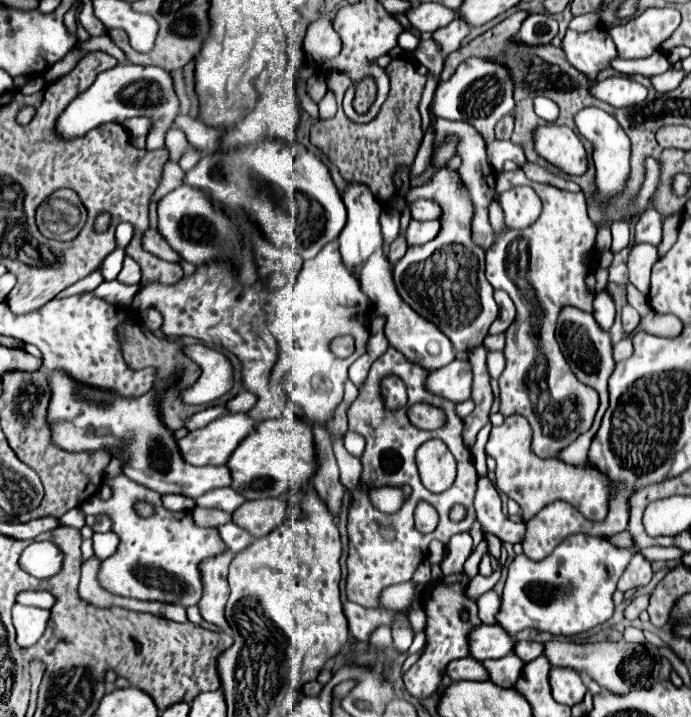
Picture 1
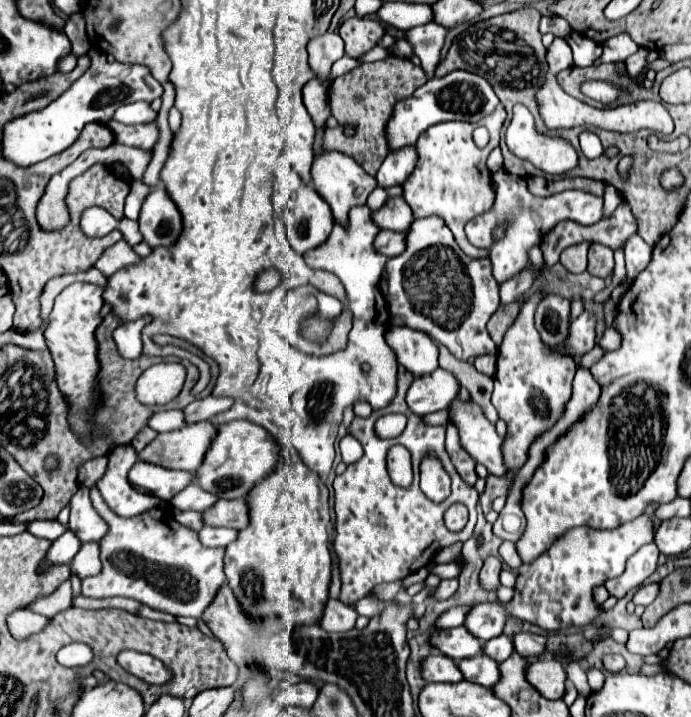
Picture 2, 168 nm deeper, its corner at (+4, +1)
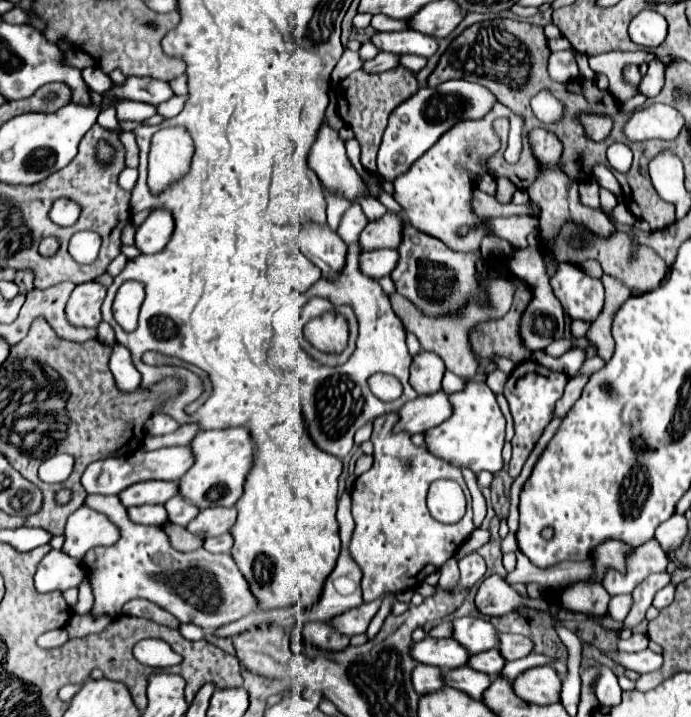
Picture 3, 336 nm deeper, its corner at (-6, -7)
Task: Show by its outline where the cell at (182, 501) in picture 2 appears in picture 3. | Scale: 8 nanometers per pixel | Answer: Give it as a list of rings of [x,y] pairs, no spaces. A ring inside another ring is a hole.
[[[172,496],[164,504],[164,508],[168,514],[168,522],[180,524],[180,526],[186,526],[198,514],[198,508],[194,504],[190,504],[188,500],[184,500],[182,496]]]

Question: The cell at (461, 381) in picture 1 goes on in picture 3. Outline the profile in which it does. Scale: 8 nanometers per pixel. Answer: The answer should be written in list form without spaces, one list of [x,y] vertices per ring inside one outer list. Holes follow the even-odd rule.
[[[442,390],[430,396],[418,396],[398,410],[398,422],[394,424],[394,432],[408,432],[410,436],[420,434],[444,422],[450,414],[452,406],[448,402],[448,394],[444,394]]]

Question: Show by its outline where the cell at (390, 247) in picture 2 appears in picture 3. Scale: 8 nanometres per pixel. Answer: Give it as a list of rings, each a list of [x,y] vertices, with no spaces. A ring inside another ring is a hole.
[[[372,250],[372,252],[362,252],[360,260],[360,270],[362,274],[370,278],[382,278],[392,272],[392,268],[398,262],[398,252],[396,250]]]

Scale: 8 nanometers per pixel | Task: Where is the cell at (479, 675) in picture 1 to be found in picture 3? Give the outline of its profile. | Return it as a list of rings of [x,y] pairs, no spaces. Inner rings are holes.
[[[418,664],[412,672],[412,684],[414,690],[422,696],[422,694],[430,694],[442,688],[442,674],[438,668],[434,666],[426,666],[426,664]]]

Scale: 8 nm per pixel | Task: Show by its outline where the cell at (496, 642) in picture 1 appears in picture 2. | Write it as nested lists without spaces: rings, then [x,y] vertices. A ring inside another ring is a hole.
[[[464,626],[440,630],[440,632],[436,630],[430,638],[430,644],[432,644],[432,648],[438,648],[442,654],[450,656],[452,660],[464,660],[464,658],[482,654],[482,646],[484,646]]]

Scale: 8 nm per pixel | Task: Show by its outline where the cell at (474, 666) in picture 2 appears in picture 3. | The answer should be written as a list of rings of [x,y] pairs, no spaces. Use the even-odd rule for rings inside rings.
[[[462,666],[454,670],[446,670],[442,674],[442,682],[450,688],[458,688],[466,692],[474,700],[482,700],[482,692],[490,686],[490,676],[476,672],[470,666]]]

